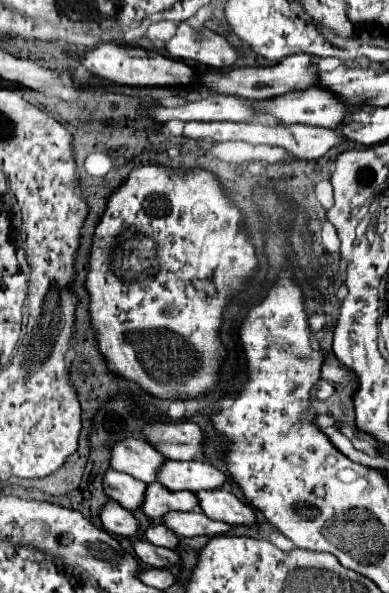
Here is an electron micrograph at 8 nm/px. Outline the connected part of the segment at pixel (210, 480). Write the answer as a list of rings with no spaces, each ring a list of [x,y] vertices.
[[[167,460],[167,464],[159,470],[157,480],[169,490],[199,492],[199,490],[217,490],[229,478],[225,472],[211,466],[209,462]]]

